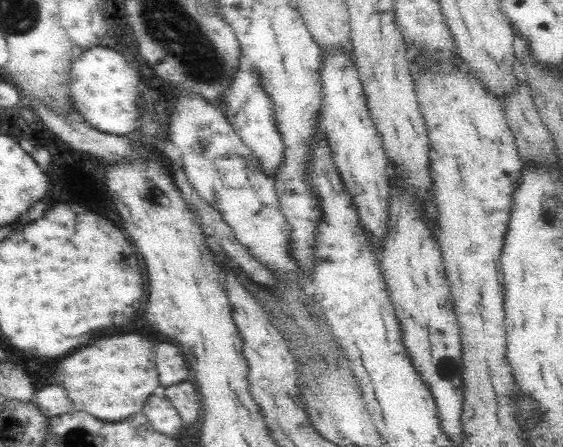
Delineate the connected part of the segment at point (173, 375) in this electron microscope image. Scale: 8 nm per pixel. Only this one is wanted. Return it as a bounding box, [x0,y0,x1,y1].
[156,343,189,387]

